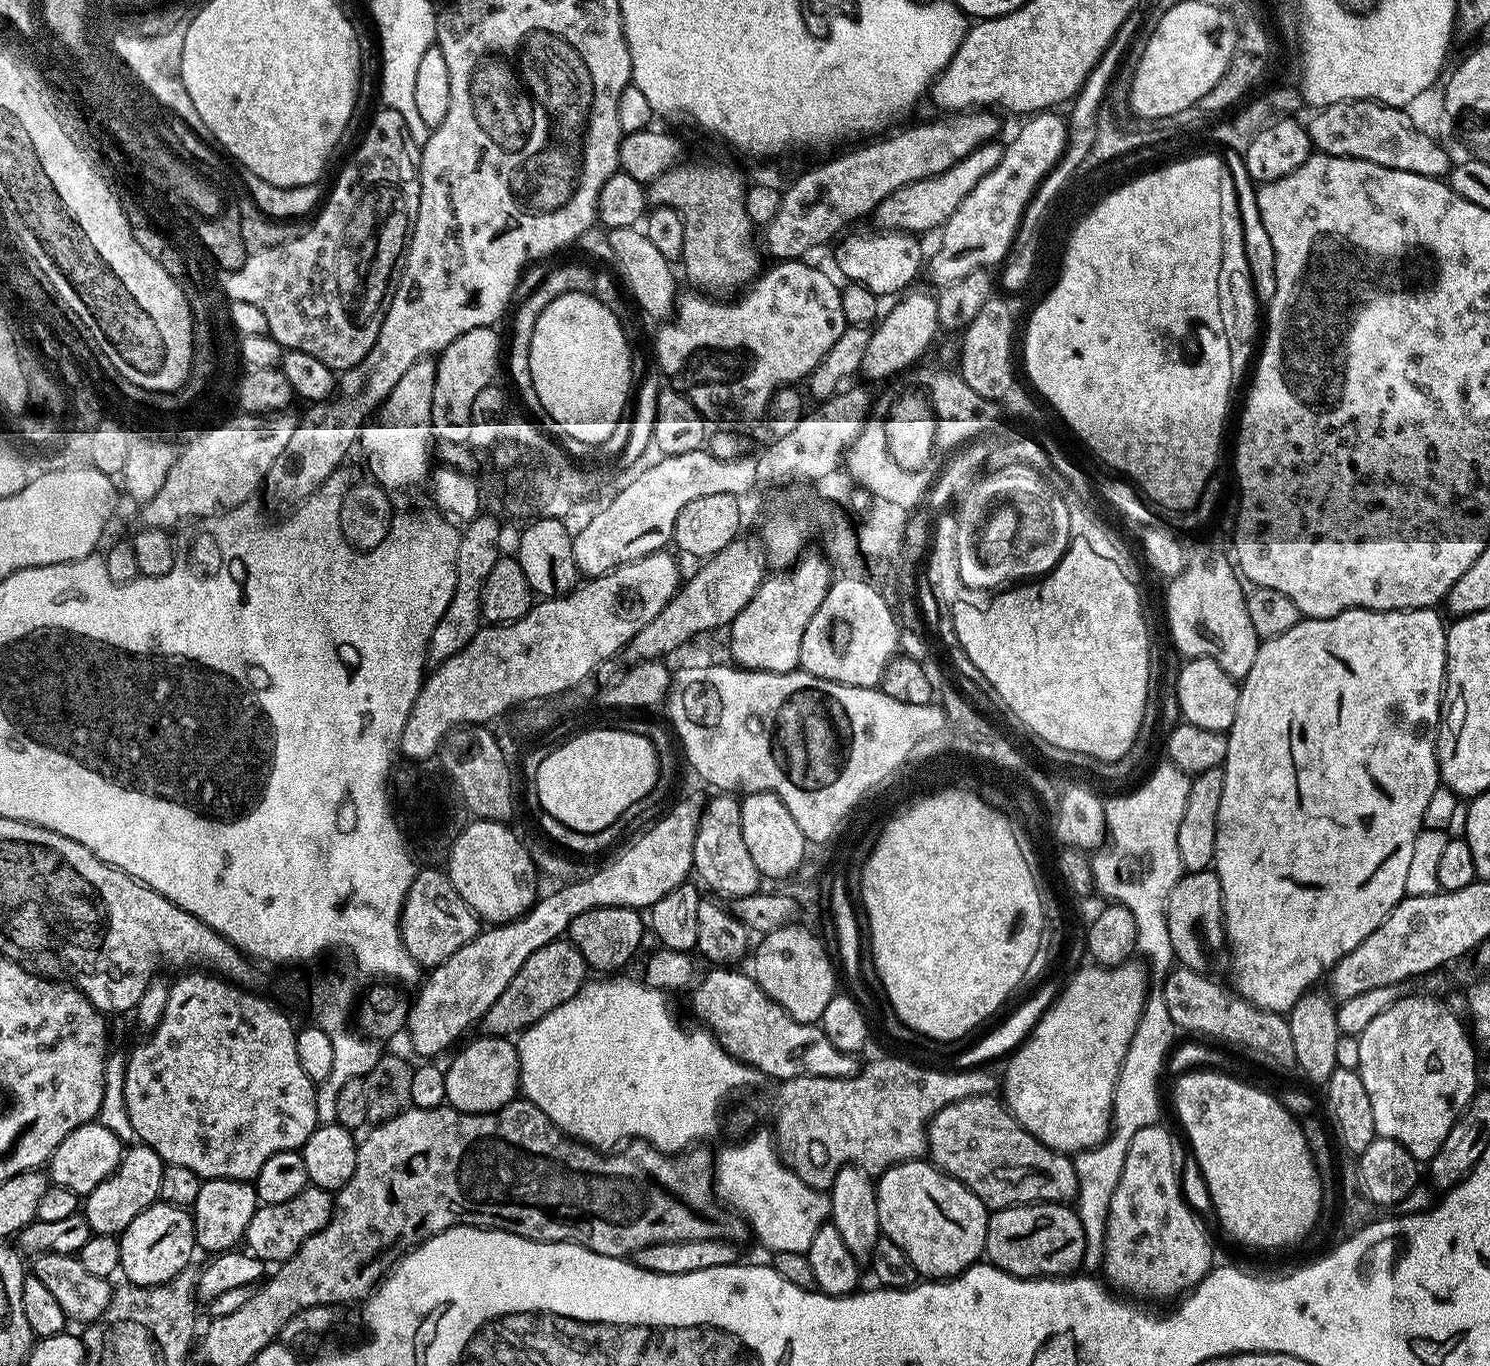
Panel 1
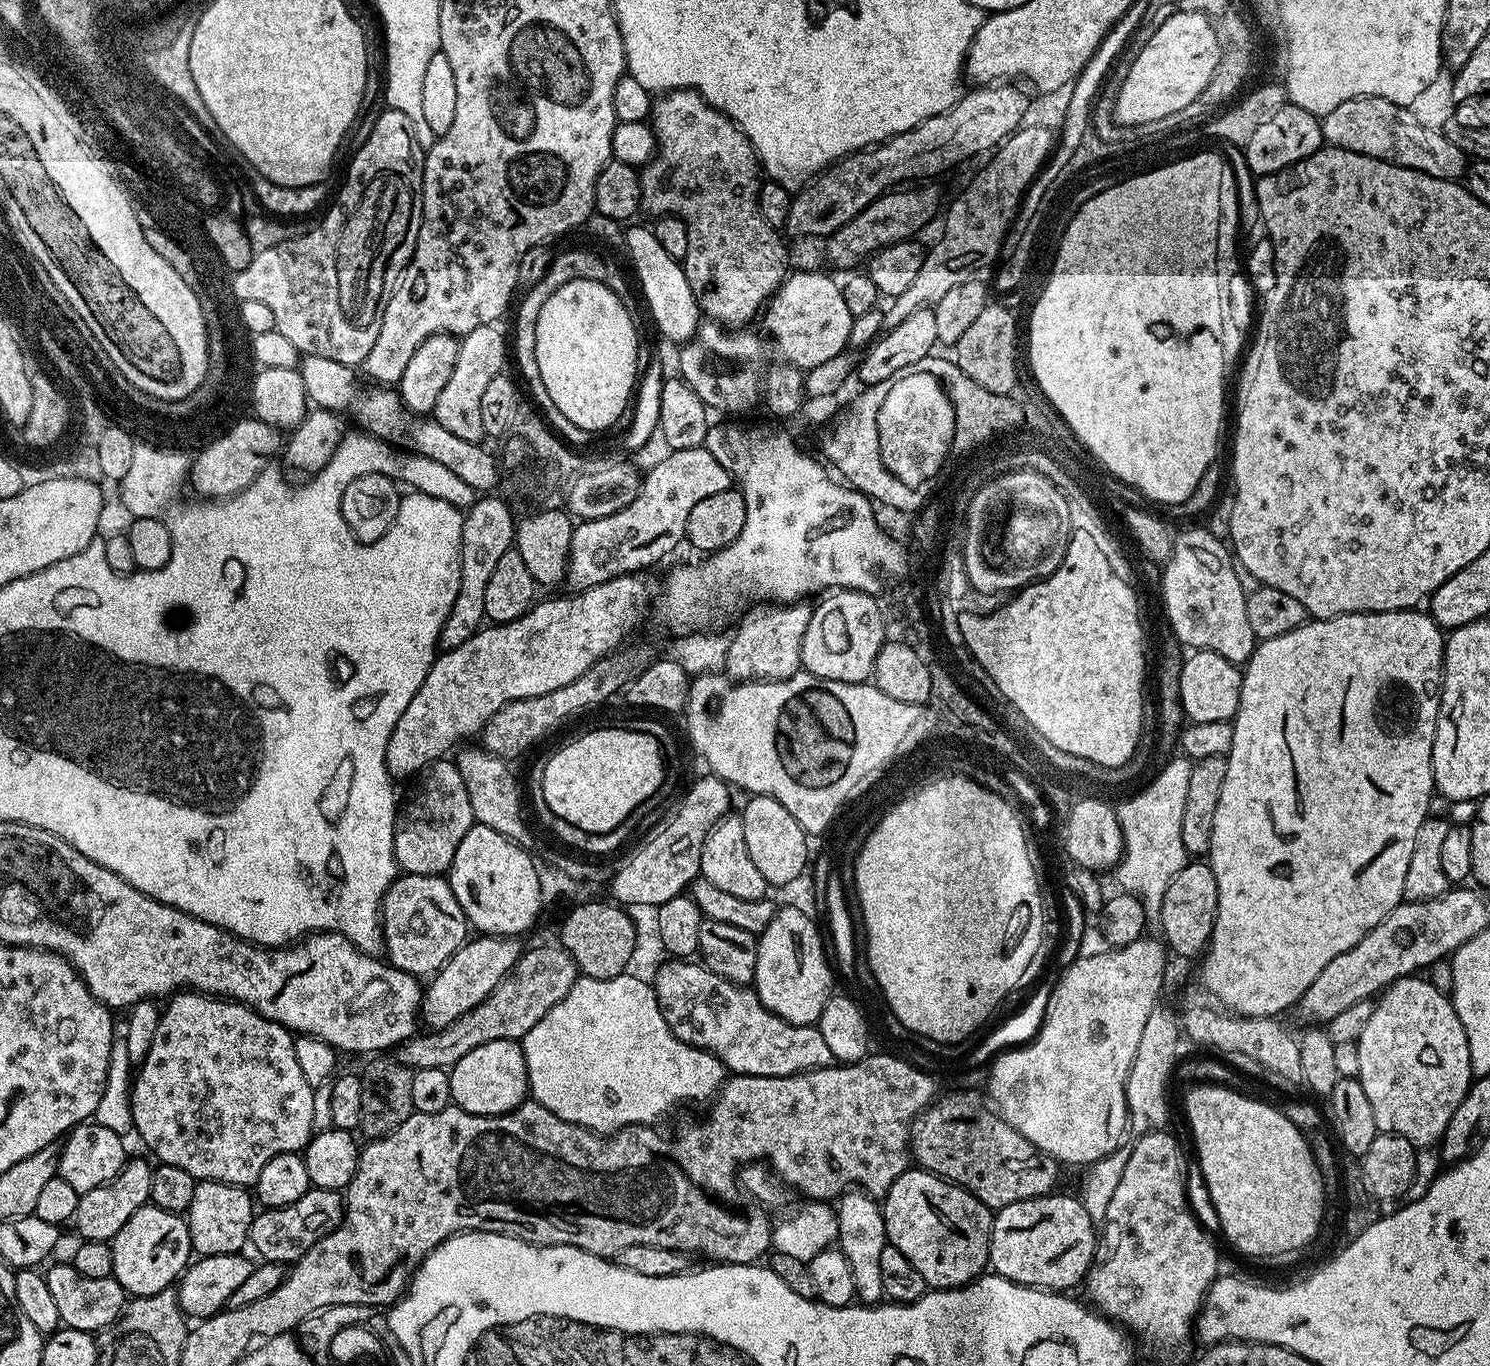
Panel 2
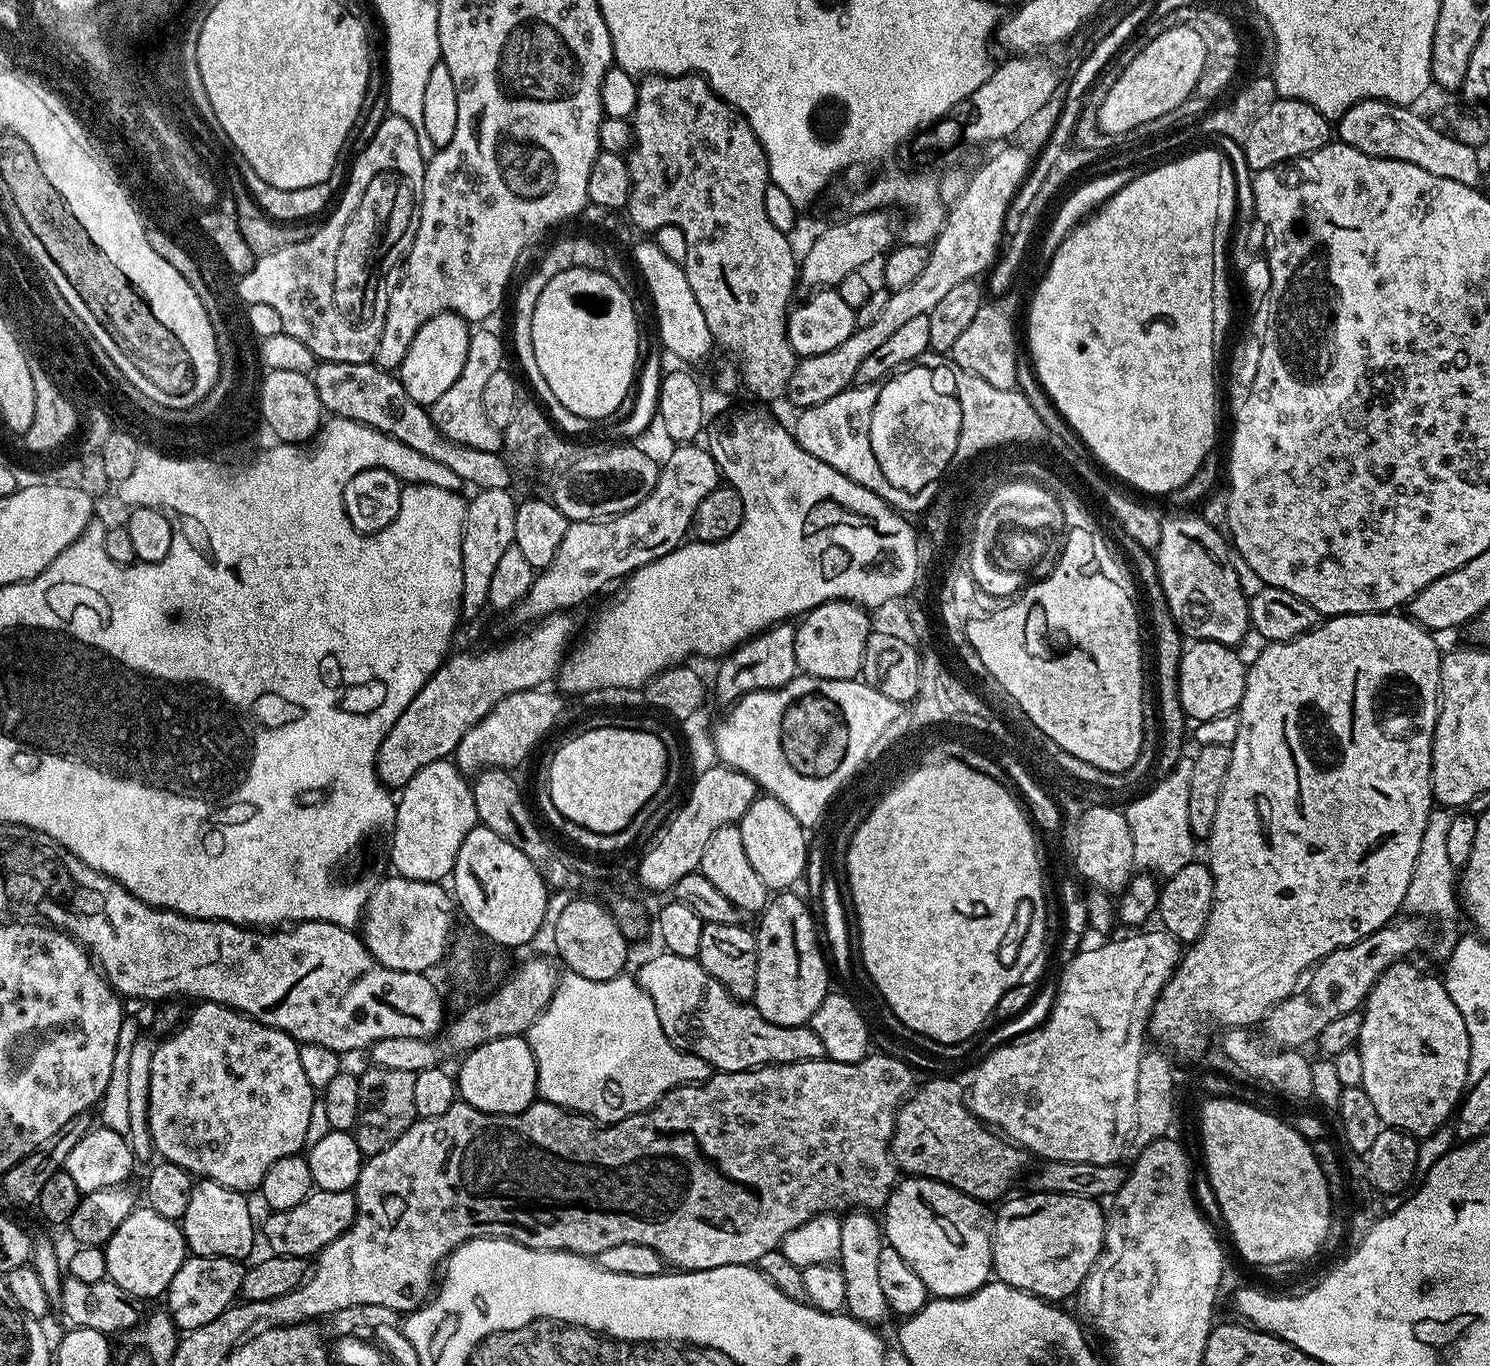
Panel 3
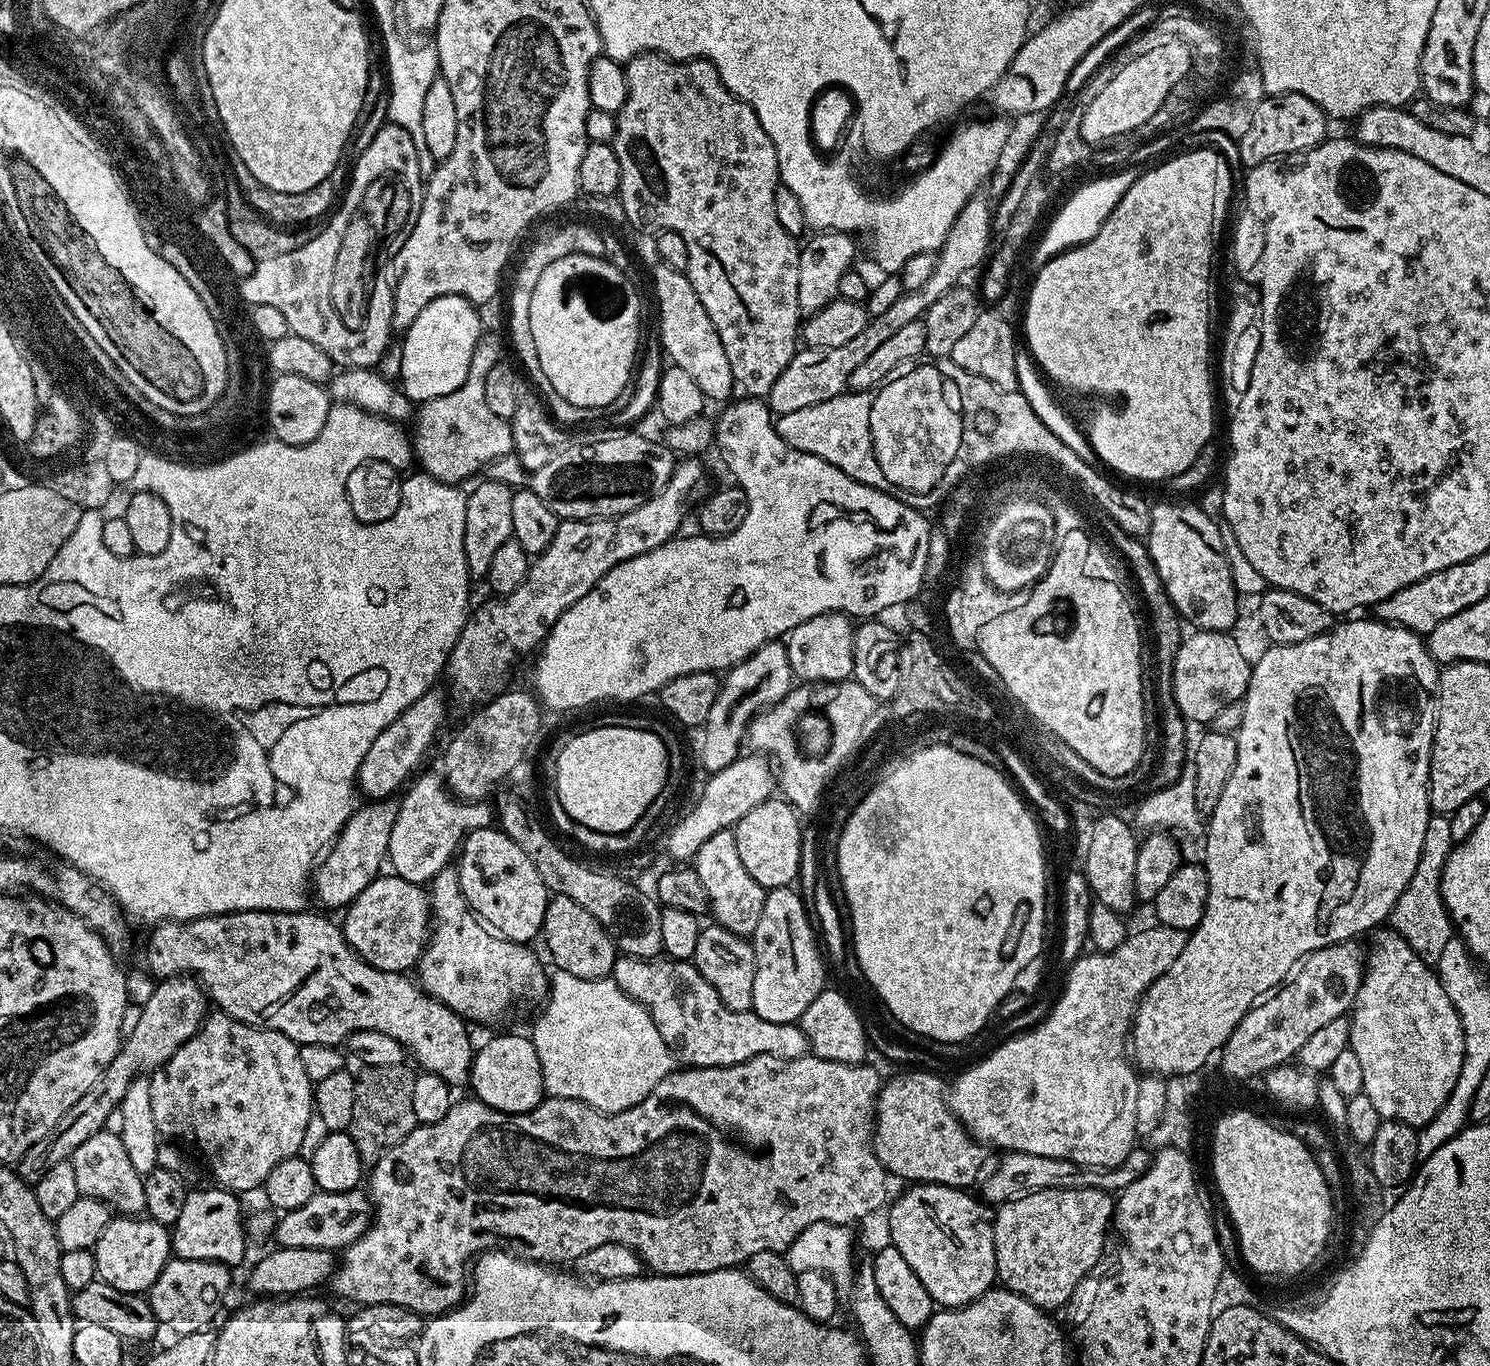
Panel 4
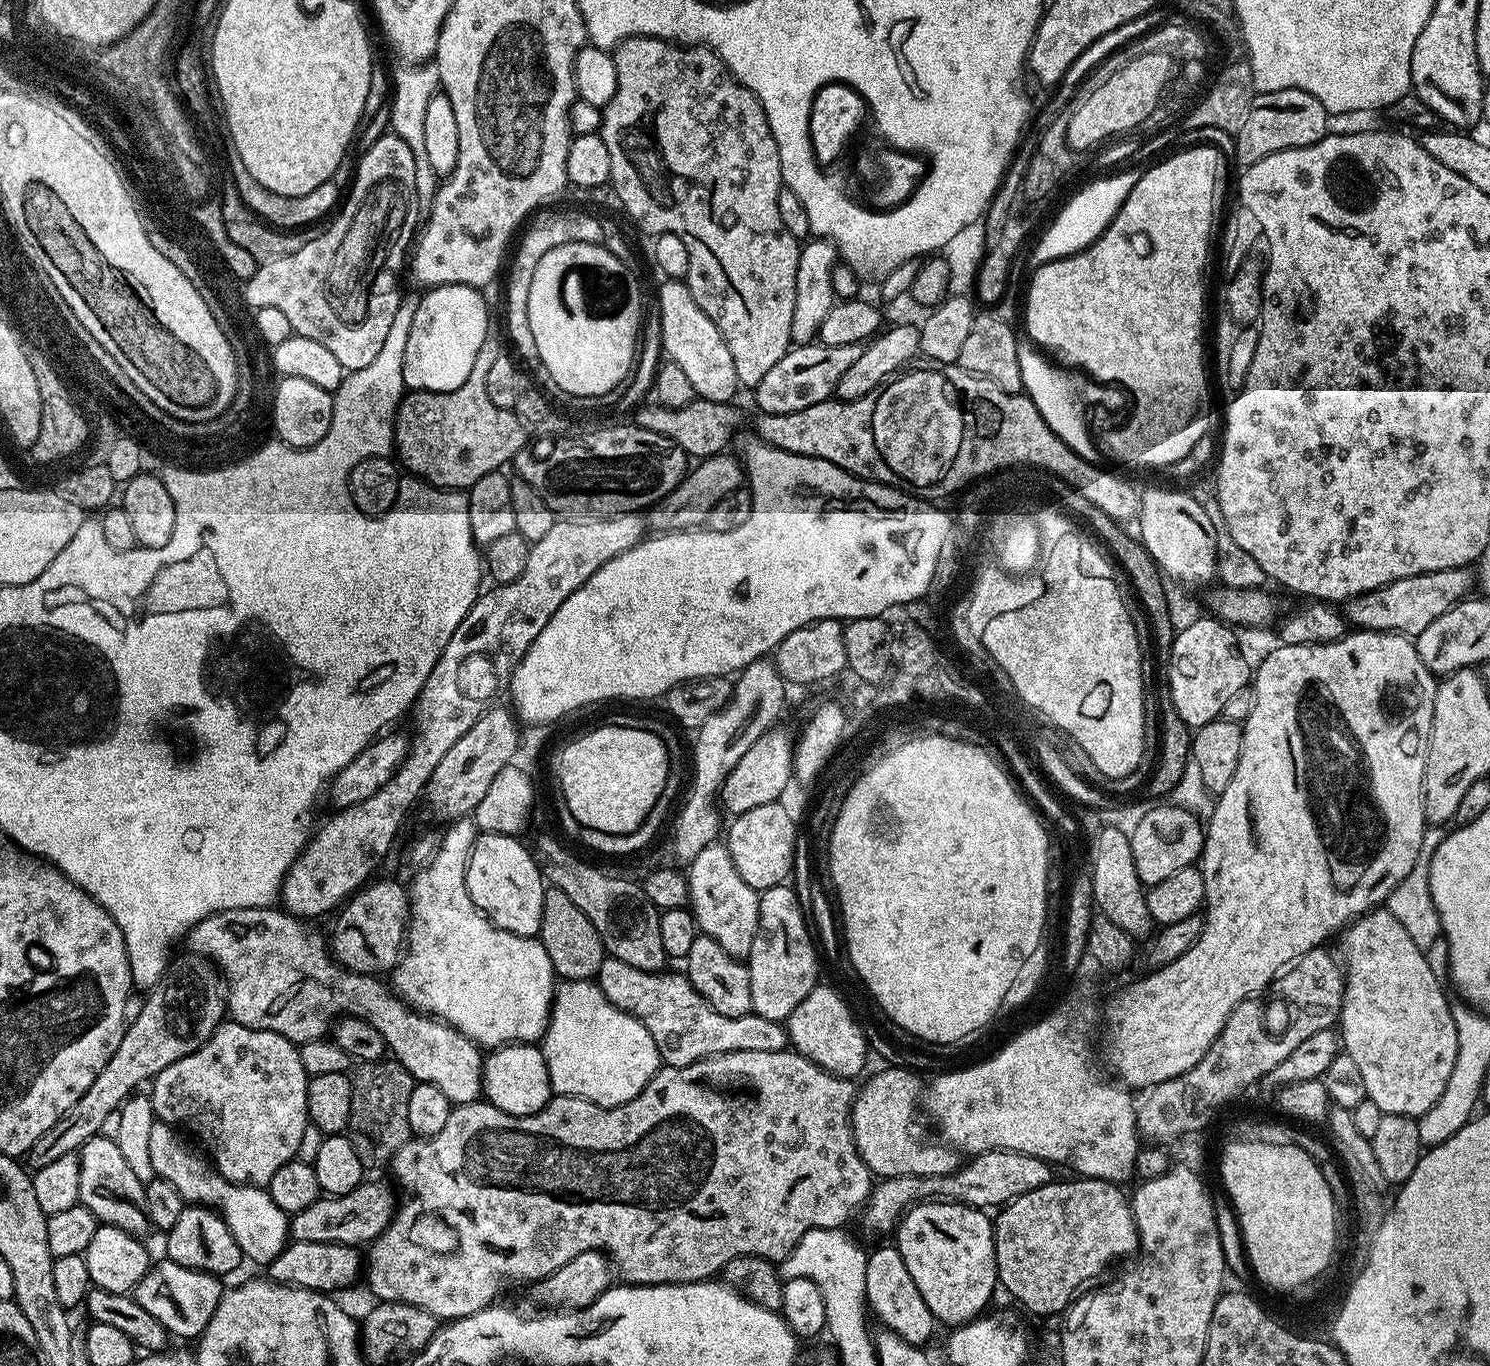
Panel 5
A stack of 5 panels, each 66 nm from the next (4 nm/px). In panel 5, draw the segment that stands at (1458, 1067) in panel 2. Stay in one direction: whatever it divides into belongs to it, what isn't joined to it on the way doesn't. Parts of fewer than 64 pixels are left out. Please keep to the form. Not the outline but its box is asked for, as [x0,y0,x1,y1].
[1338,907,1458,1118]

